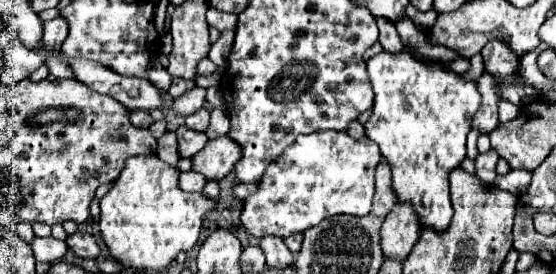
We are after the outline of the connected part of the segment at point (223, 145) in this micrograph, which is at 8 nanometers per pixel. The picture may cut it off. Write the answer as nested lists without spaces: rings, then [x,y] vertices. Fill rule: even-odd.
[[[227,136],[209,140],[207,146],[191,158],[191,170],[203,174],[207,182],[223,180],[241,158],[241,150]]]

